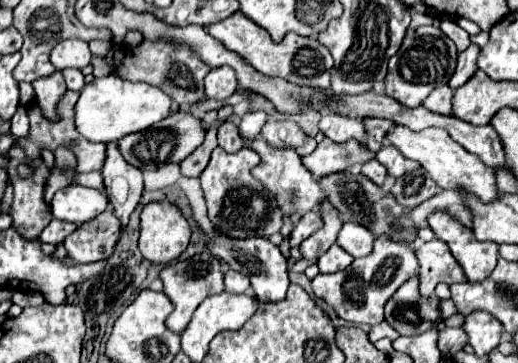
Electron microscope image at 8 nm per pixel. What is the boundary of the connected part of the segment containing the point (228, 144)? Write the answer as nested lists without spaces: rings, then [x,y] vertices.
[[[227,121],[219,127],[217,131],[217,141],[219,141],[219,147],[225,149],[227,153],[237,153],[243,145],[241,145],[241,135],[239,135],[239,129],[235,123]]]

